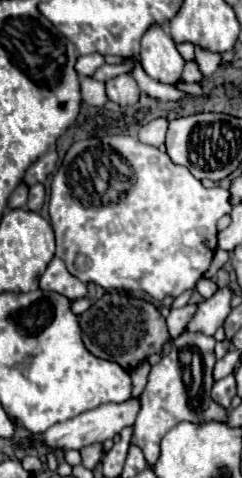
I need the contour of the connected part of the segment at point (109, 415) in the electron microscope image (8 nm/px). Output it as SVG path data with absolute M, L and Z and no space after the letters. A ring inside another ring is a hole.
M128 398L124 404L102 404L100 408L94 408L92 412L84 412L84 414L72 418L72 420L54 424L44 434L38 434L34 438L48 448L80 450L82 446L88 446L88 444L94 444L94 442L106 442L106 440L114 438L116 434L120 434L122 428L132 426L136 422L136 412L140 412L140 400L138 398Z

